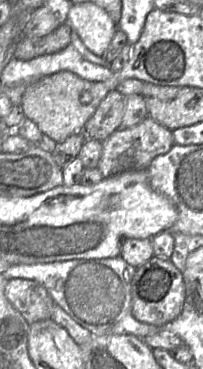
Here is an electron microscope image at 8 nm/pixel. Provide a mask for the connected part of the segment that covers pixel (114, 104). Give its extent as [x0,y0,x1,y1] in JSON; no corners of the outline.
[83,89,125,141]

